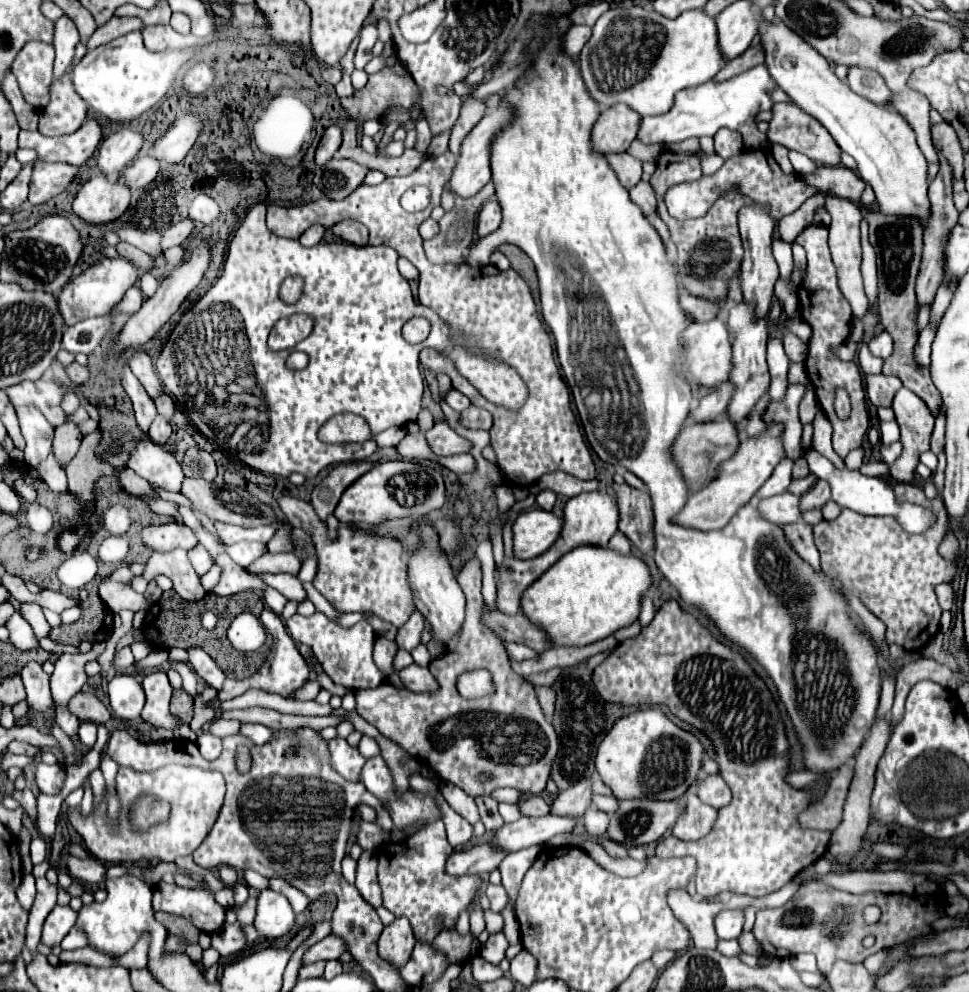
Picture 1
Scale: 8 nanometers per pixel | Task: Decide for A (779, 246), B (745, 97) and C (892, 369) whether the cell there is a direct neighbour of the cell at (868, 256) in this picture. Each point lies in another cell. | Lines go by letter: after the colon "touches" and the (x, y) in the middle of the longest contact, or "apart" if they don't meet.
A: apart
B: apart
C: touches (876, 261)

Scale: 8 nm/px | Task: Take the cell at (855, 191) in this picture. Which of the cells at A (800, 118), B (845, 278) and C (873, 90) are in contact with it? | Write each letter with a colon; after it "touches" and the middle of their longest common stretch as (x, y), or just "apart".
A: touches (830, 165)
B: touches (844, 198)
C: apart

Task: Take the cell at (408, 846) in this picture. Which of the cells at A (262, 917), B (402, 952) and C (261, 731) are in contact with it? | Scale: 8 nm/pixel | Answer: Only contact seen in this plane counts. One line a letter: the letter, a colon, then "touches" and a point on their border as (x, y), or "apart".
A: apart
B: touches (409, 925)
C: apart

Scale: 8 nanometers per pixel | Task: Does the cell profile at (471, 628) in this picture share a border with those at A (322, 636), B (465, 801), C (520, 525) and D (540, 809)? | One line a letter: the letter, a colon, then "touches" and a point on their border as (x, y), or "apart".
A: touches (370, 687)
B: touches (458, 787)
C: apart
D: touches (532, 794)

